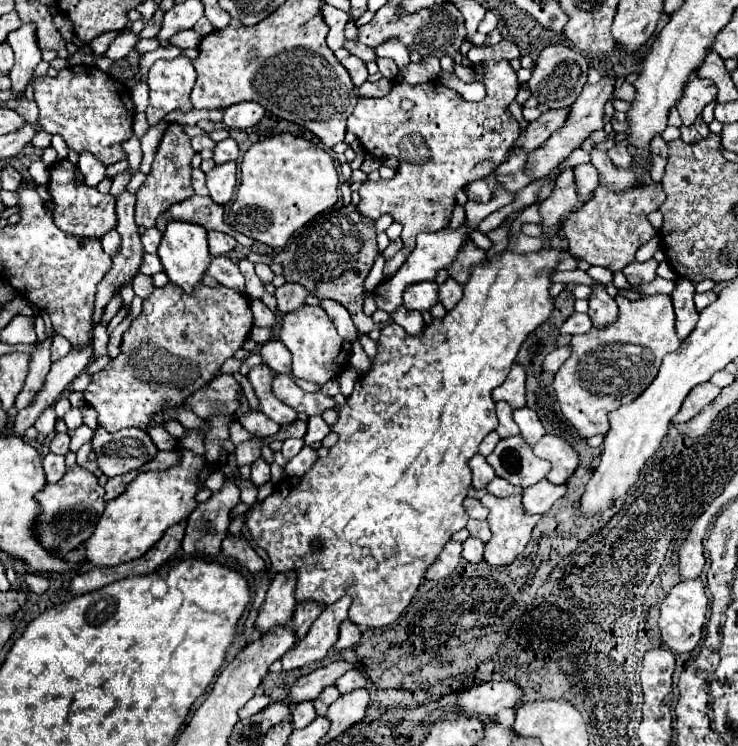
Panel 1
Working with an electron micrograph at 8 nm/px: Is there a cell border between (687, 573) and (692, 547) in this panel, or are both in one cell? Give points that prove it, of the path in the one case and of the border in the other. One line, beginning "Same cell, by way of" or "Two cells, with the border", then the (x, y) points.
Same cell, by way of (694, 560)

